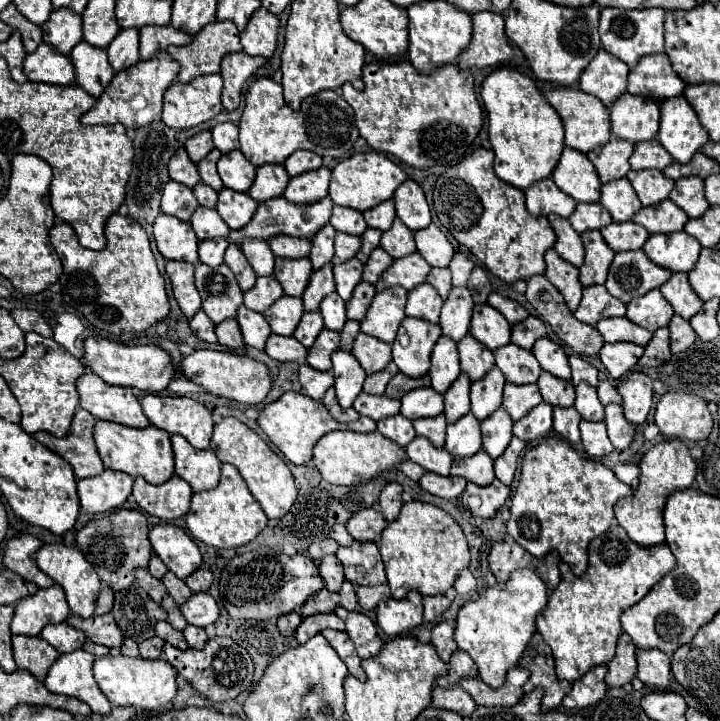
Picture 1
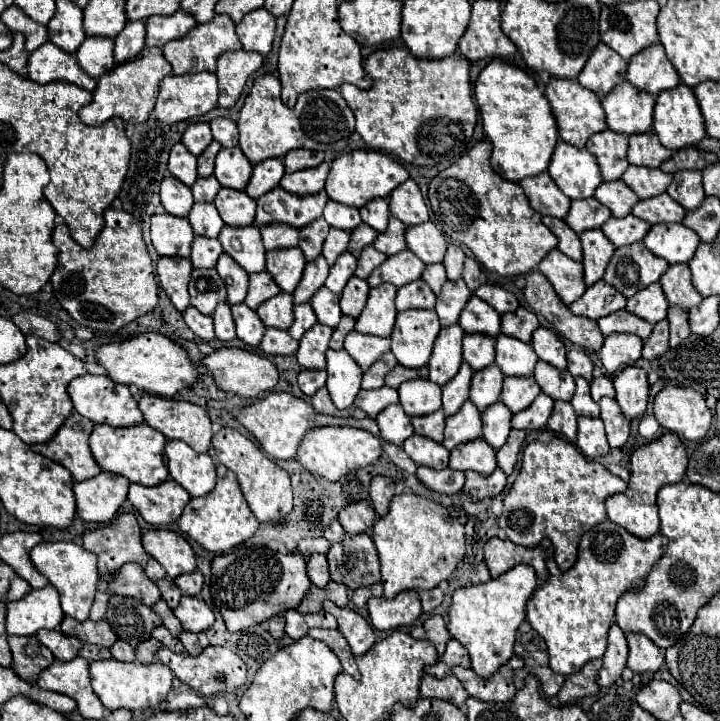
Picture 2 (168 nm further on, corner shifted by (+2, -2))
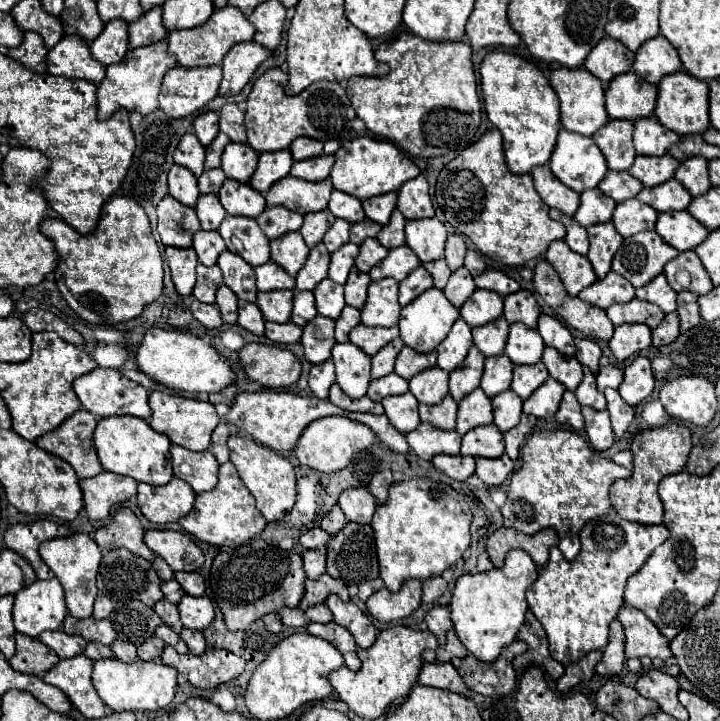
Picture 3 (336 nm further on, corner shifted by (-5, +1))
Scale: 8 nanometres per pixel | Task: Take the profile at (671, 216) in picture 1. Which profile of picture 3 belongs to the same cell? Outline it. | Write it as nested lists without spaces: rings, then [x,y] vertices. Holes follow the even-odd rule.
[[[668,180],[656,188],[642,188],[642,192],[636,196],[640,202],[652,206],[656,212],[678,212],[686,210],[692,196],[684,190],[678,180]]]

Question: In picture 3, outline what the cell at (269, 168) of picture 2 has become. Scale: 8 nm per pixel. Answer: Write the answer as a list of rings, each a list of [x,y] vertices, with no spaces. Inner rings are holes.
[[[288,150],[260,154],[258,168],[256,168],[254,176],[250,178],[250,186],[254,190],[266,194],[272,188],[272,184],[276,184],[278,180],[282,180],[284,176],[288,176],[292,164],[294,164],[294,160],[292,160],[292,156],[290,156]]]

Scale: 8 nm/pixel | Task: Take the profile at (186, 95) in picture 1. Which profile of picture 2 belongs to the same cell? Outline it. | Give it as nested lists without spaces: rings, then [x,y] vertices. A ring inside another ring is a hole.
[[[185,73],[163,77],[159,85],[155,115],[163,123],[199,117],[217,107],[217,75]]]

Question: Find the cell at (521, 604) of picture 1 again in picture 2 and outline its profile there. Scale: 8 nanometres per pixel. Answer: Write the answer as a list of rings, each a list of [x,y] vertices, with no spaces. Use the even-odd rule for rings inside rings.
[[[519,563],[487,583],[461,587],[453,591],[453,601],[449,609],[449,633],[457,639],[471,657],[471,669],[481,675],[493,675],[505,661],[513,655],[515,633],[525,619],[525,605],[533,591],[537,589],[537,575],[527,563]]]

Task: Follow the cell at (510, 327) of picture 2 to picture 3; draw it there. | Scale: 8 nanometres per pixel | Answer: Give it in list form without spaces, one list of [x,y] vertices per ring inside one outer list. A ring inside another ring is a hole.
[[[520,290],[504,300],[504,318],[508,324],[522,322],[528,328],[536,328],[540,318],[540,306],[528,290]]]

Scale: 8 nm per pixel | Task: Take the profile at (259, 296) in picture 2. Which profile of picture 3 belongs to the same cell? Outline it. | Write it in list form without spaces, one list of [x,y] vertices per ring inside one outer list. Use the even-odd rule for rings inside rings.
[[[268,262],[268,264],[262,264],[262,266],[256,268],[256,288],[262,290],[262,292],[278,290],[278,288],[292,290],[294,288],[294,278],[288,276],[284,272],[284,268],[280,268],[278,264]]]

